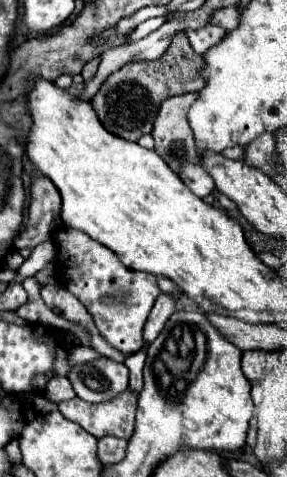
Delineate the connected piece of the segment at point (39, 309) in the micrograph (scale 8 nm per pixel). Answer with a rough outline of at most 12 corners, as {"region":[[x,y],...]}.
{"region":[[35,278],[23,288],[28,300],[17,314],[30,323],[74,333],[89,346],[89,333],[58,316],[39,296]]}

